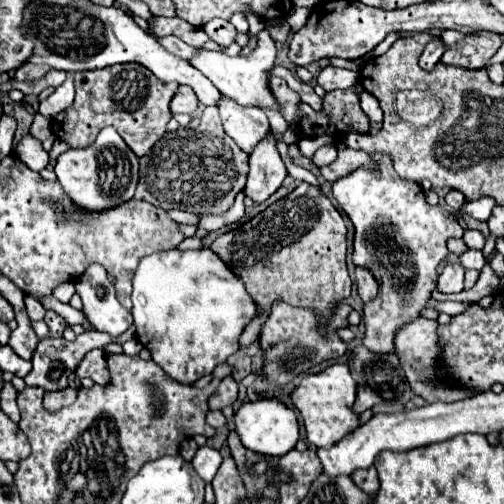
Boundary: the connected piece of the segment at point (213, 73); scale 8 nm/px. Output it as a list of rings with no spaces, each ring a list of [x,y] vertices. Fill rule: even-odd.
[[[262,30],[256,38],[258,38],[258,46],[248,56],[240,54],[240,56],[232,58],[232,56],[226,56],[222,52],[198,48],[194,52],[192,60],[188,60],[188,62],[196,70],[200,70],[224,96],[230,96],[234,102],[238,102],[242,106],[264,106],[264,108],[278,110],[272,92],[268,92],[268,76],[266,76],[266,72],[274,66],[276,46],[274,46],[274,40],[268,36],[266,30]]]

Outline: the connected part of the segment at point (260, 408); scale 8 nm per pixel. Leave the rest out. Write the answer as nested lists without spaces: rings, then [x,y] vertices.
[[[258,400],[258,402],[246,402],[234,412],[236,422],[236,434],[240,436],[244,448],[258,452],[258,454],[286,454],[290,452],[298,442],[298,418],[292,408],[278,400]]]

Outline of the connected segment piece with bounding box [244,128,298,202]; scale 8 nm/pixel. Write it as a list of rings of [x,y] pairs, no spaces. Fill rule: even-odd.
[[[288,128],[286,132],[282,132],[280,140],[274,132],[270,132],[264,140],[260,140],[254,146],[250,154],[250,174],[248,174],[244,194],[250,196],[254,202],[264,202],[270,194],[274,194],[280,188],[282,180],[288,176],[288,170],[276,148],[278,142],[296,144],[298,142],[296,132]]]

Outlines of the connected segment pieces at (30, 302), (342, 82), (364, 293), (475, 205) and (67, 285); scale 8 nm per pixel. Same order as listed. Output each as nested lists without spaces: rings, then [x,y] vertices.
[[[24,296],[24,302],[26,302],[28,318],[30,318],[32,322],[34,322],[34,320],[44,320],[46,310],[44,310],[44,306],[42,306],[36,298],[32,298],[32,296]]]
[[[326,66],[316,82],[326,90],[326,92],[332,92],[332,90],[338,90],[338,88],[352,88],[358,84],[358,72],[352,72],[352,70],[342,70],[342,68],[334,68],[334,66]]]
[[[362,266],[356,268],[356,284],[358,284],[358,294],[364,302],[372,300],[372,296],[376,296],[378,292],[378,282],[368,268],[362,268]]]
[[[482,196],[480,200],[466,202],[466,204],[464,204],[464,212],[470,214],[472,218],[476,218],[476,220],[484,220],[484,222],[486,222],[494,206],[496,206],[496,202],[494,202],[492,196]]]
[[[64,282],[54,290],[54,298],[60,300],[60,302],[68,302],[72,298],[72,294],[74,294],[74,284],[72,282]]]

